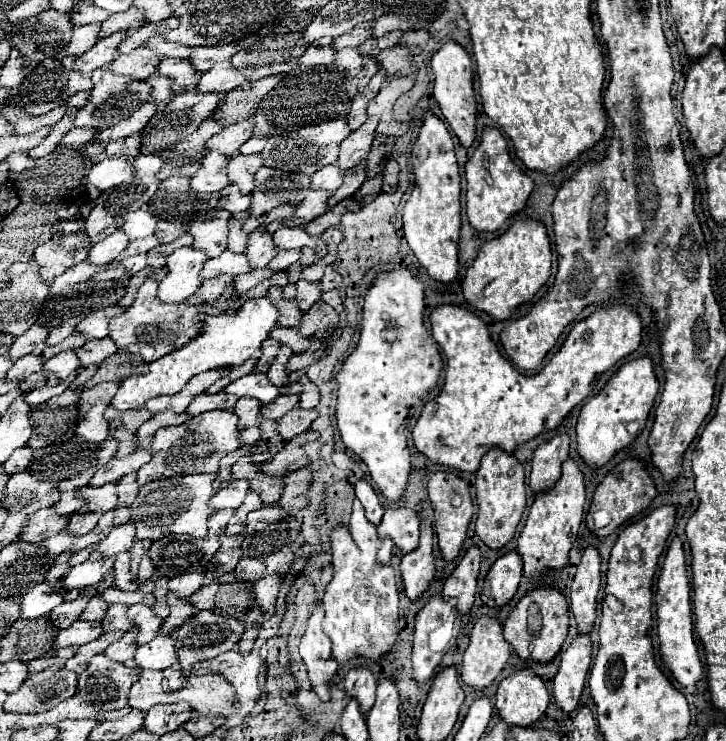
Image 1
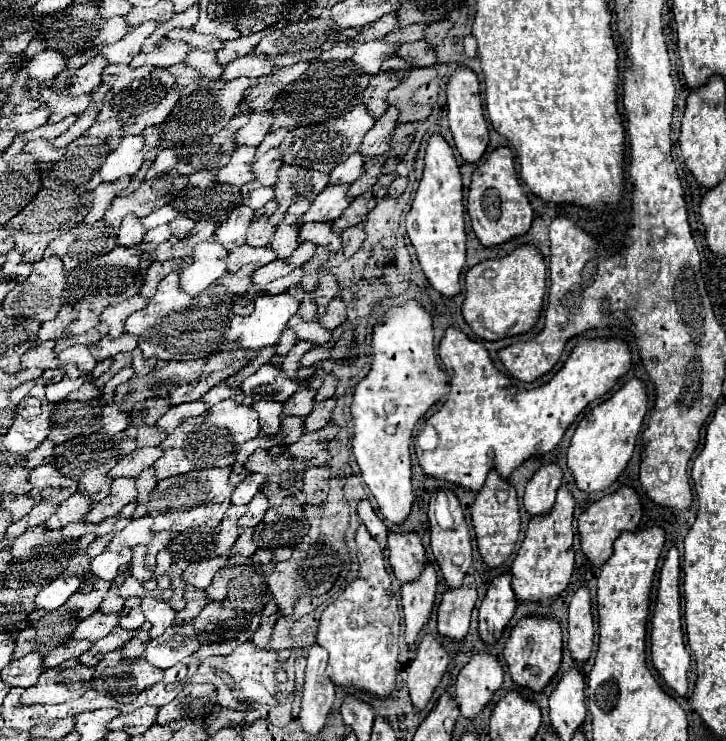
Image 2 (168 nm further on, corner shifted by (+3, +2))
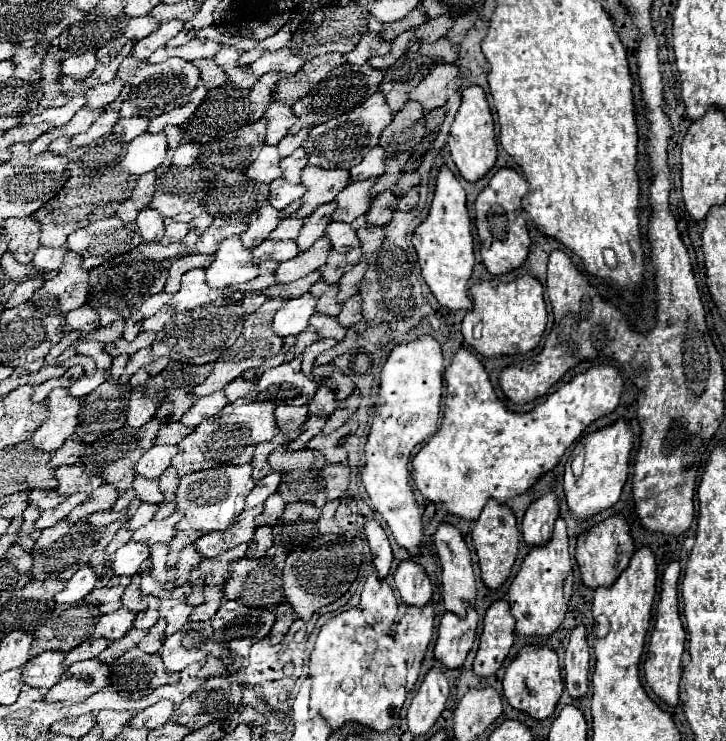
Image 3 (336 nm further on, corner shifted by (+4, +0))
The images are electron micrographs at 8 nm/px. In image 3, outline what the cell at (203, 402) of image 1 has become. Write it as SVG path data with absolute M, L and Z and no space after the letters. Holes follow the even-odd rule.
M237 377L231 385L225 387L225 395L229 401L235 401L239 397L255 397L257 395L257 385L247 381L245 377Z

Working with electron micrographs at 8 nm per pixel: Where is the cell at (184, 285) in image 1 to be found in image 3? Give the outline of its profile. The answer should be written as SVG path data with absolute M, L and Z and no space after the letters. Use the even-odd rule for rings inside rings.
M239 235L225 239L215 253L215 261L207 267L207 283L219 289L247 283L257 275L259 267L253 263L251 249L241 243Z

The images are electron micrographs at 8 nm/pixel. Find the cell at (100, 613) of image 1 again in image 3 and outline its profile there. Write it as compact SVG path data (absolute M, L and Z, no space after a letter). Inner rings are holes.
M137 575L137 581L131 583L131 585L125 589L125 593L123 593L123 607L131 609L131 611L139 611L139 609L141 609L141 597L143 597L143 595L141 595L139 583L141 583L141 577Z

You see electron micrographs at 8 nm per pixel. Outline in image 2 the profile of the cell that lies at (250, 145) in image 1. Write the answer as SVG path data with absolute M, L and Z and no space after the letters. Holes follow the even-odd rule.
M278 129L278 131L268 133L268 135L264 137L264 141L256 147L256 157L260 157L262 153L266 153L266 151L268 151L268 149L272 149L272 147L278 147L278 145L282 143L284 135L286 135L286 129Z

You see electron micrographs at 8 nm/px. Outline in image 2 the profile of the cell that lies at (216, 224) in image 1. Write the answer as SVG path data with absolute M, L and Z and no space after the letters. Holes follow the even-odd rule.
M240 205L240 207L232 209L228 219L216 227L212 239L220 241L226 251L232 251L232 249L244 245L246 229L248 229L248 223L252 221L252 217L254 217L254 211L248 207Z

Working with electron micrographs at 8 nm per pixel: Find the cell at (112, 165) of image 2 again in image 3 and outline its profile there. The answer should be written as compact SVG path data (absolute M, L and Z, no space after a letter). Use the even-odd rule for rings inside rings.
M143 133L141 137L133 139L131 143L127 143L127 153L125 159L119 161L119 165L123 169L135 167L133 171L137 175L155 171L155 167L163 165L167 155L167 139L165 133Z

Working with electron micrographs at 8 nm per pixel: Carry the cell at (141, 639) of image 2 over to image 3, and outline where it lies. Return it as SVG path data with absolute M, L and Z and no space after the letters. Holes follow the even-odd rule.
M159 619L159 623L155 623L151 629L149 629L149 635L145 635L145 639L137 645L141 651L147 651L147 653L157 653L163 645L163 637L165 637L165 627L167 627L167 621L165 619Z

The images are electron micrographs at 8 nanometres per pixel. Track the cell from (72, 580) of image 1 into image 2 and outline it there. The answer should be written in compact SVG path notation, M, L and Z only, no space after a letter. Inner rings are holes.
M122 549L118 553L104 551L102 555L92 559L90 575L104 579L104 581L112 581L118 575L118 569L130 563L130 557L132 557L132 549Z

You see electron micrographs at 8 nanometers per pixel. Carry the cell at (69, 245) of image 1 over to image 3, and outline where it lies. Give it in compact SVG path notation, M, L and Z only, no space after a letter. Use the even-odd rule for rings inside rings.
M117 217L99 219L83 229L77 229L67 239L69 249L87 261L87 269L99 267L101 263L113 259L115 255L123 255L141 243L143 239L137 233L137 225L125 223Z

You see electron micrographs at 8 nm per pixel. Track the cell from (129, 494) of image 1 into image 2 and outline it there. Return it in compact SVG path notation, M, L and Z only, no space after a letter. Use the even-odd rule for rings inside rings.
M144 469L142 471L142 489L138 491L138 503L146 503L148 501L148 495L150 495L150 491L156 487L156 477L154 477L154 473L152 473L152 469Z

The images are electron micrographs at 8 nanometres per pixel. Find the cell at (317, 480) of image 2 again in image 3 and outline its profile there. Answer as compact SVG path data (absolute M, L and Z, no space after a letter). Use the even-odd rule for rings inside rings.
M347 461L337 463L337 465L331 463L321 471L321 475L323 475L325 483L327 483L325 489L327 489L329 499L339 499L339 497L345 495L347 487L349 487L349 471L351 471L351 467L349 467Z

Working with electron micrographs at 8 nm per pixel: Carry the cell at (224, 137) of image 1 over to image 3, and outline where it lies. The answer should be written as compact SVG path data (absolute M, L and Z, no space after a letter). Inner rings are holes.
M271 103L271 107L265 113L265 119L267 119L267 143L275 143L275 145L285 135L289 135L289 129L297 121L291 105L283 105L283 103Z

